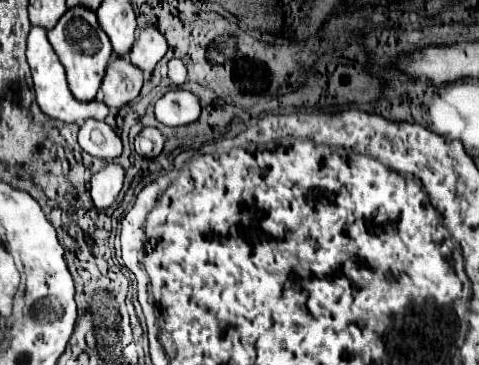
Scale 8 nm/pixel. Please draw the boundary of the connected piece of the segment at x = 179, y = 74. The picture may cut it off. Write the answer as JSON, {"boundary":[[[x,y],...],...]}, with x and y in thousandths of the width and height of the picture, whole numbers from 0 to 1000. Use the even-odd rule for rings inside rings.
{"boundary":[[[355,164],[351,170],[351,214],[359,230],[367,236],[380,236],[388,225],[388,181],[380,164]]]}

